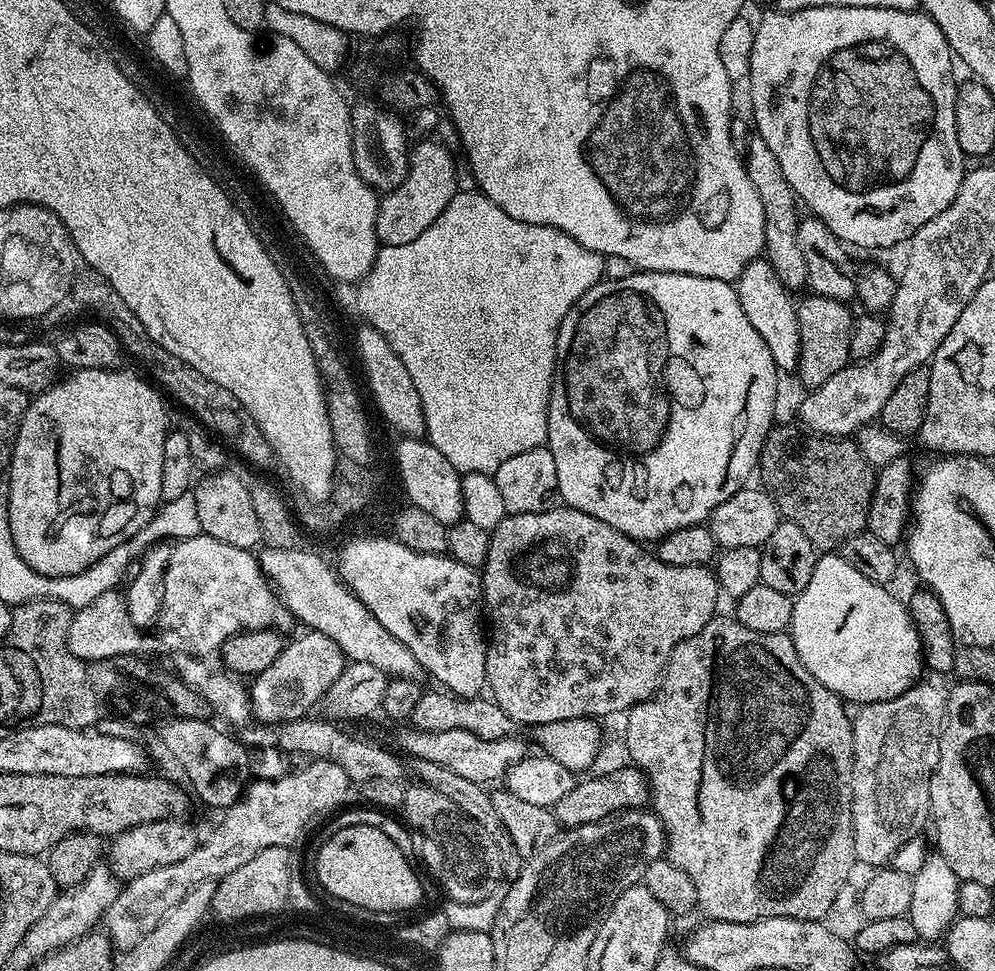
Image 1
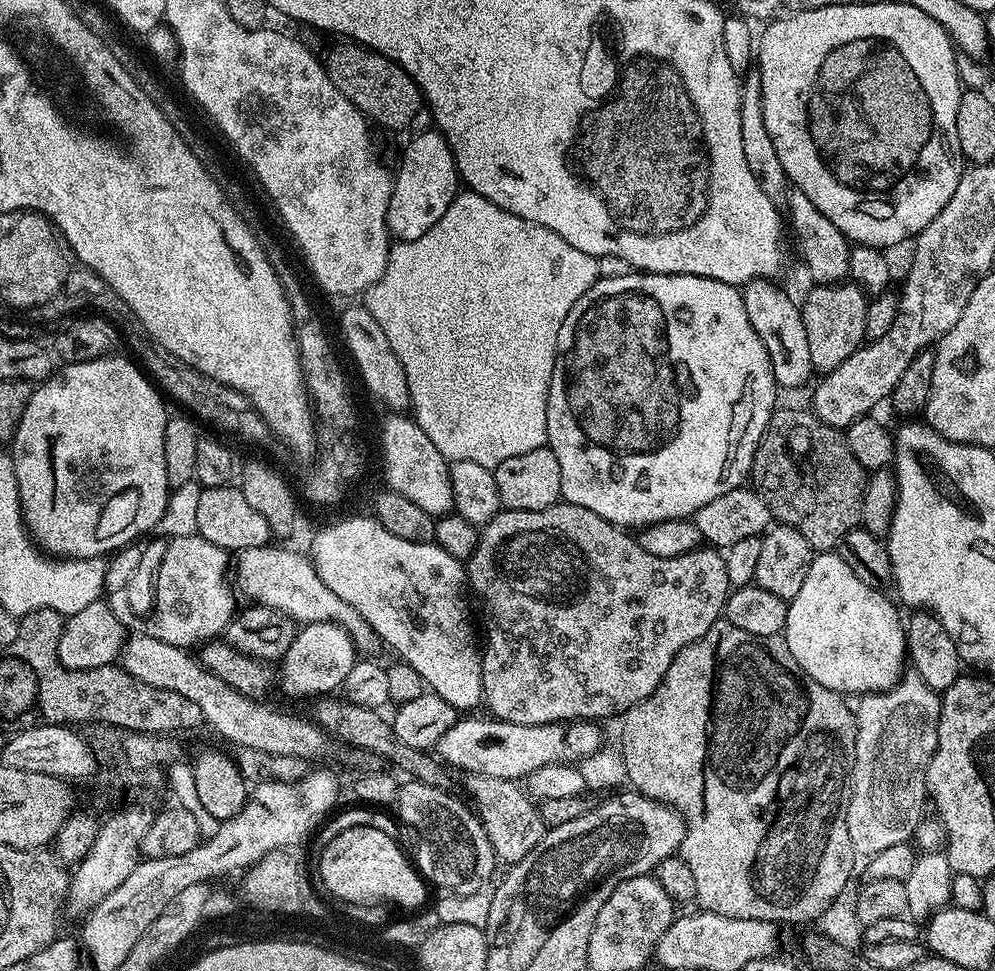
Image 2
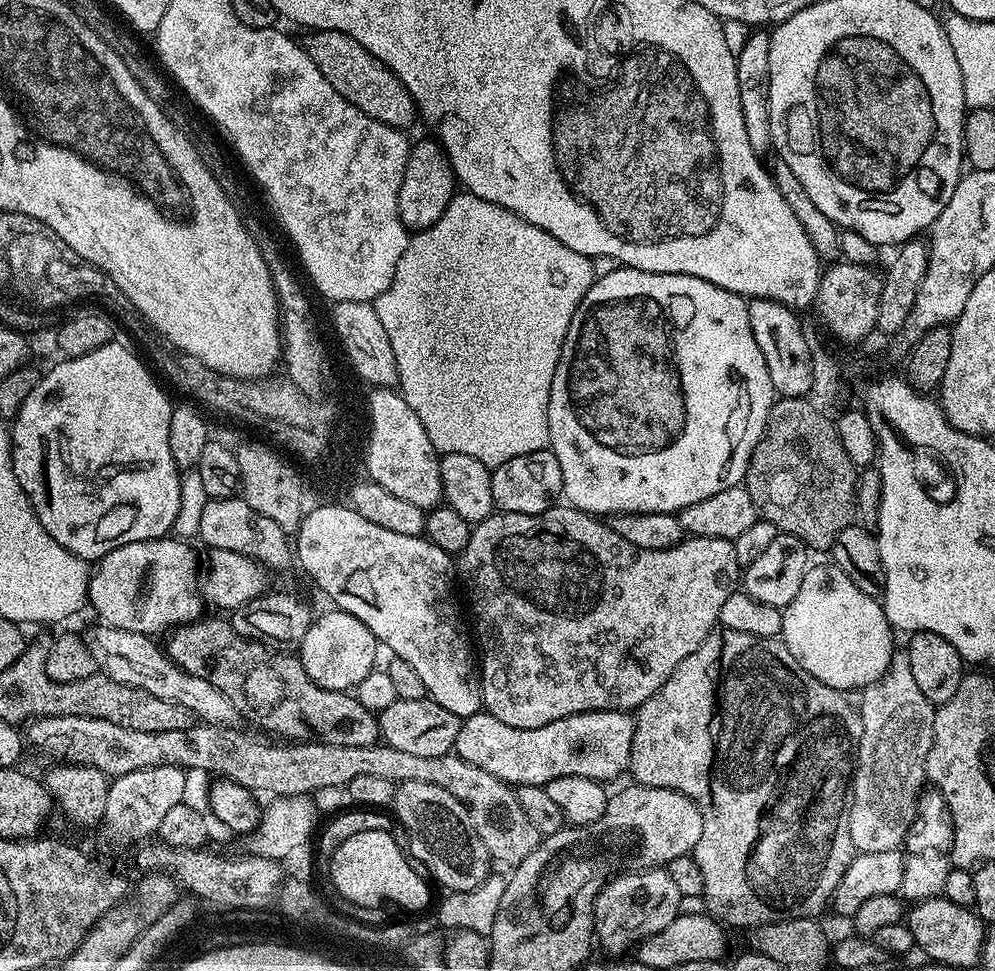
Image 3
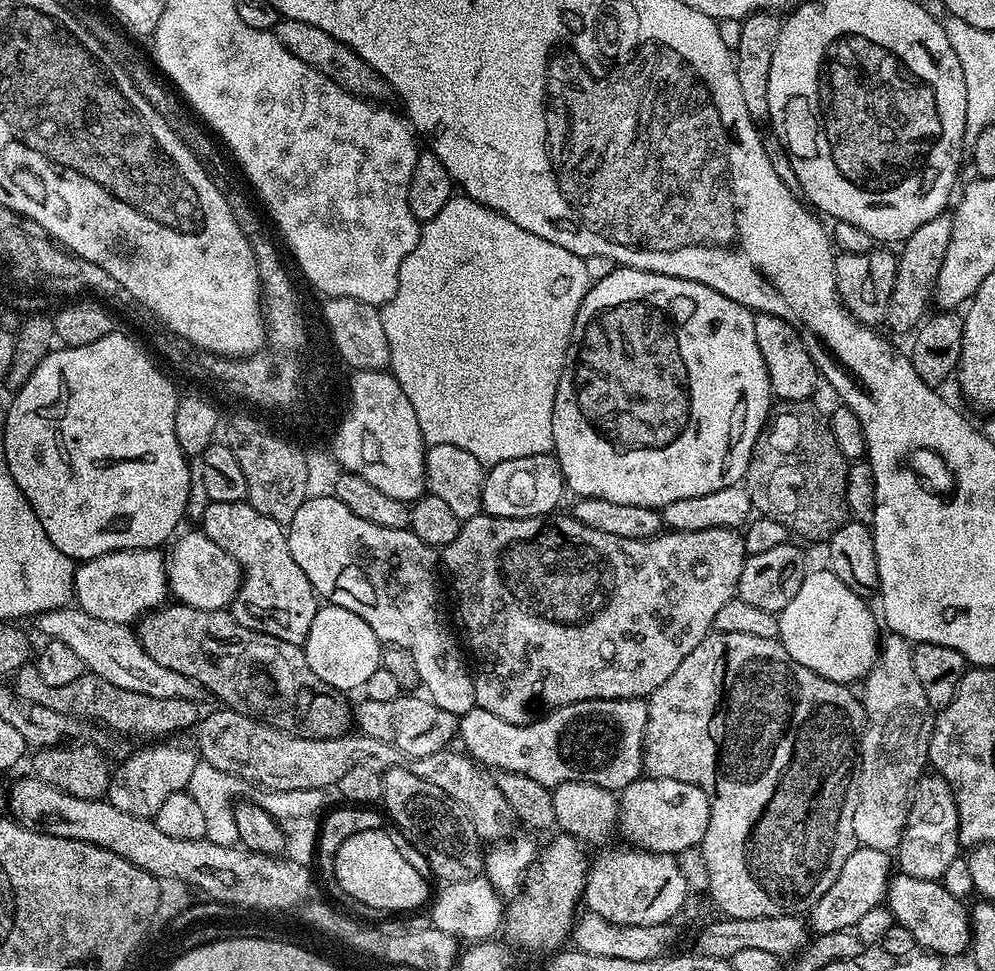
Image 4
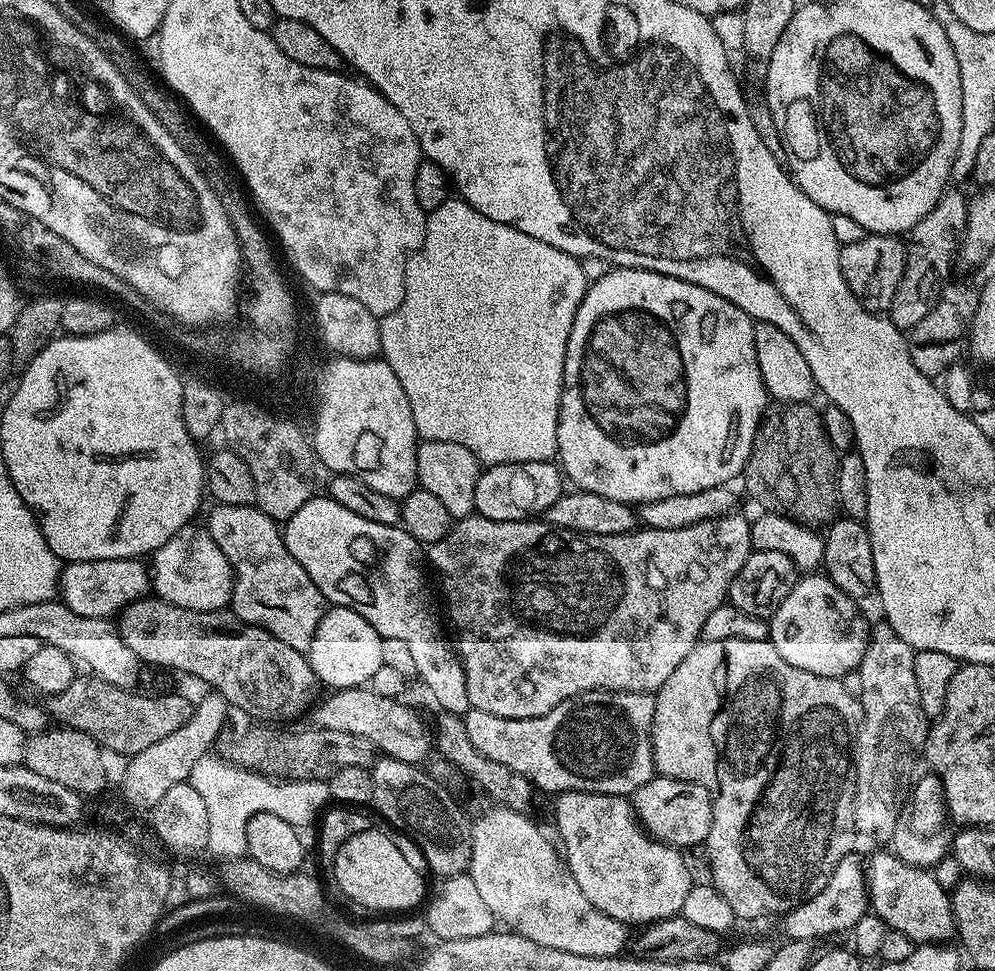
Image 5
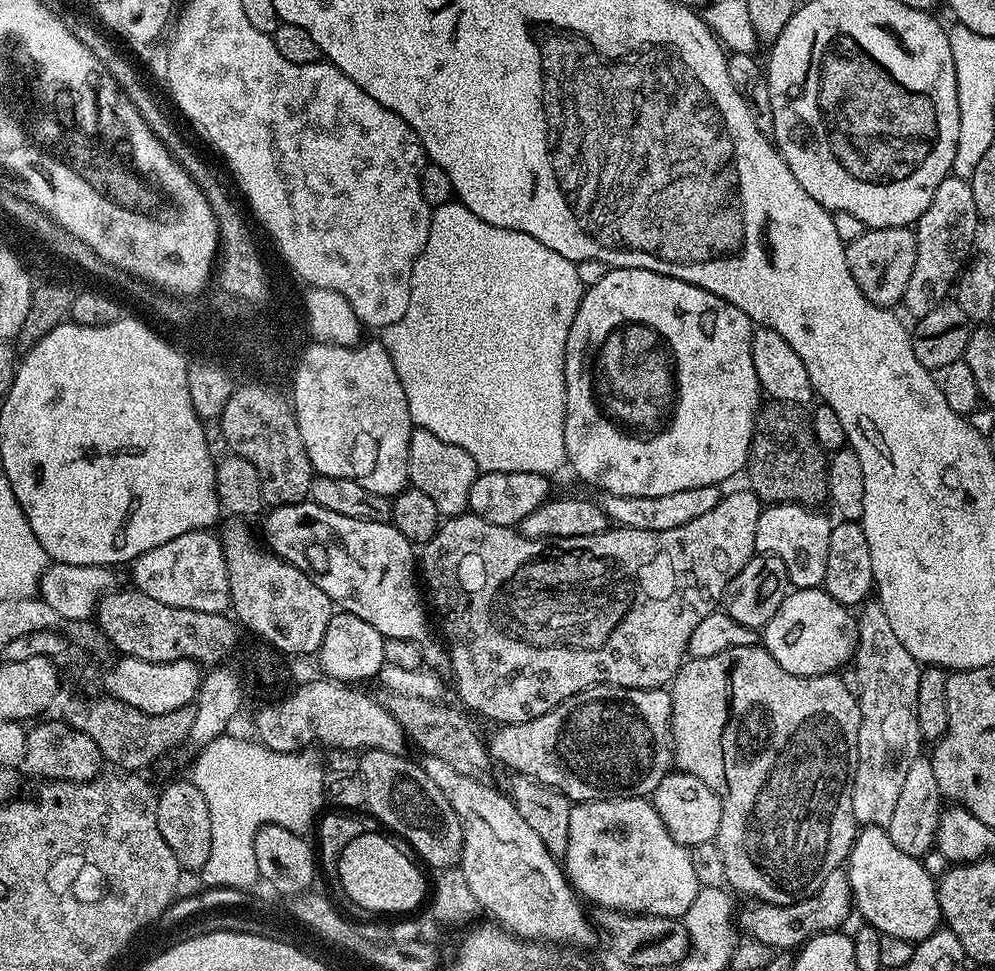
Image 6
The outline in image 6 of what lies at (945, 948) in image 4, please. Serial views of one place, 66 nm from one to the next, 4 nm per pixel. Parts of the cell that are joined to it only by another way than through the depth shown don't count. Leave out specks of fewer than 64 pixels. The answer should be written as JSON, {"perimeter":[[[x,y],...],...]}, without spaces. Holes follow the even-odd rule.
{"perimeter":[[[864,826],[857,831],[856,840],[852,843],[851,850],[848,851],[846,871],[852,891],[852,903],[858,916],[860,912],[859,919],[871,928],[877,928],[881,936],[906,938],[919,942],[930,938],[941,927],[942,917],[937,881],[925,870],[923,859],[898,850],[898,846],[890,842],[888,833],[883,827]]]}

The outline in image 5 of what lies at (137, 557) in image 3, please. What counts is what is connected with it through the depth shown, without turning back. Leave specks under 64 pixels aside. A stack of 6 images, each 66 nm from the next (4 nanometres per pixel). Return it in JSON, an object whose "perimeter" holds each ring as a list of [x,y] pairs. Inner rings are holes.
{"perimeter":[[[133,558],[130,560],[74,560],[63,565],[60,574],[60,583],[58,585],[58,596],[59,599],[64,603],[64,605],[70,610],[74,610],[74,614],[82,614],[86,618],[112,618],[119,613],[120,609],[124,608],[125,605],[129,604],[134,600],[141,599],[146,592],[146,568],[144,568],[139,559]]]}

